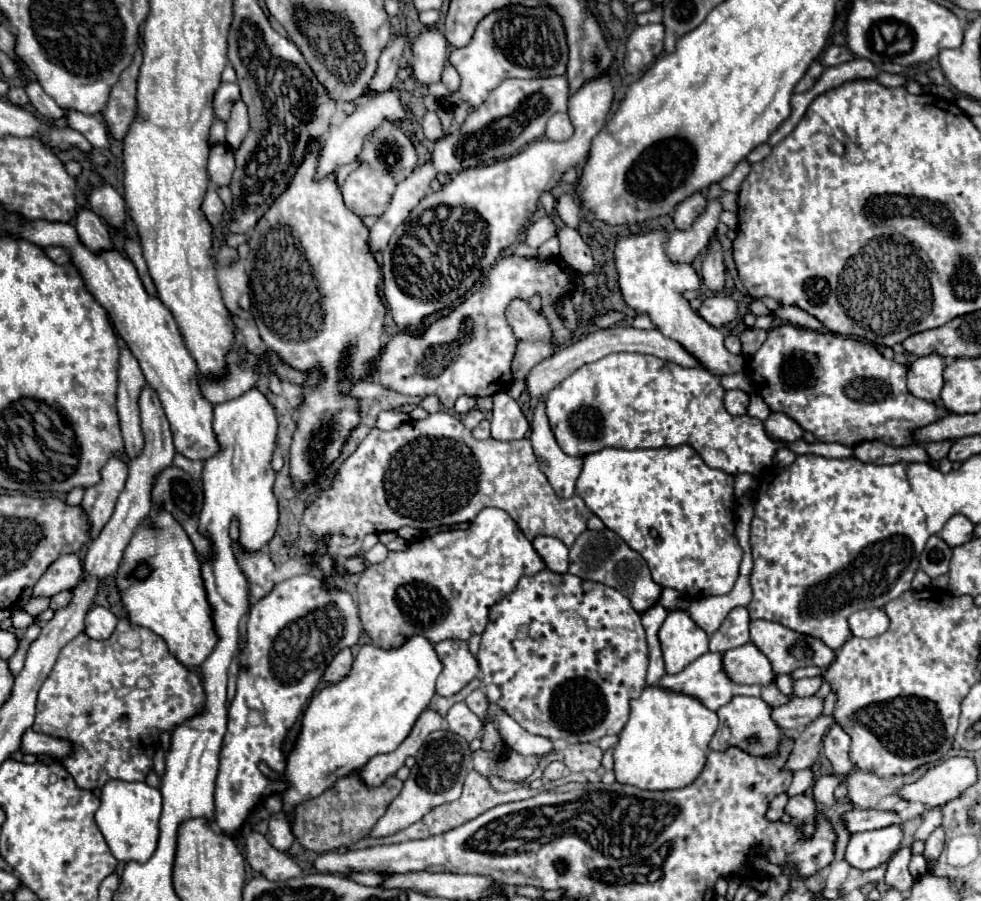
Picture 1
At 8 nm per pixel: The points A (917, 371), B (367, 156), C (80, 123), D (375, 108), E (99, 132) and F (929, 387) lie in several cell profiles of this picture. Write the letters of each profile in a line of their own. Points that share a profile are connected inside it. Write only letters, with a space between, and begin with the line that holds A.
A F
B
C E
D

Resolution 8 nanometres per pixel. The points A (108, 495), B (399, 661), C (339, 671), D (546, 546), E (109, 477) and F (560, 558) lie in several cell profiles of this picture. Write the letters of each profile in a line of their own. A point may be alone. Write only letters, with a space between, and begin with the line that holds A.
A E
B
C
D F

